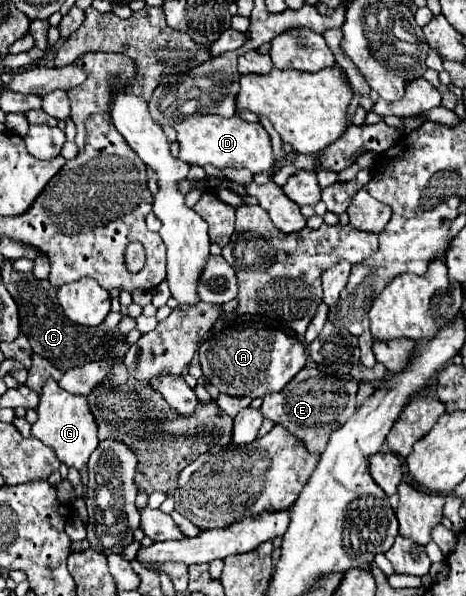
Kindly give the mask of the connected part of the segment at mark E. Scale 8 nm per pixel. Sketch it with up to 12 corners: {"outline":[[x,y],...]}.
{"outline":[[305,367],[267,391],[265,419],[309,451],[353,417],[357,381]]}

